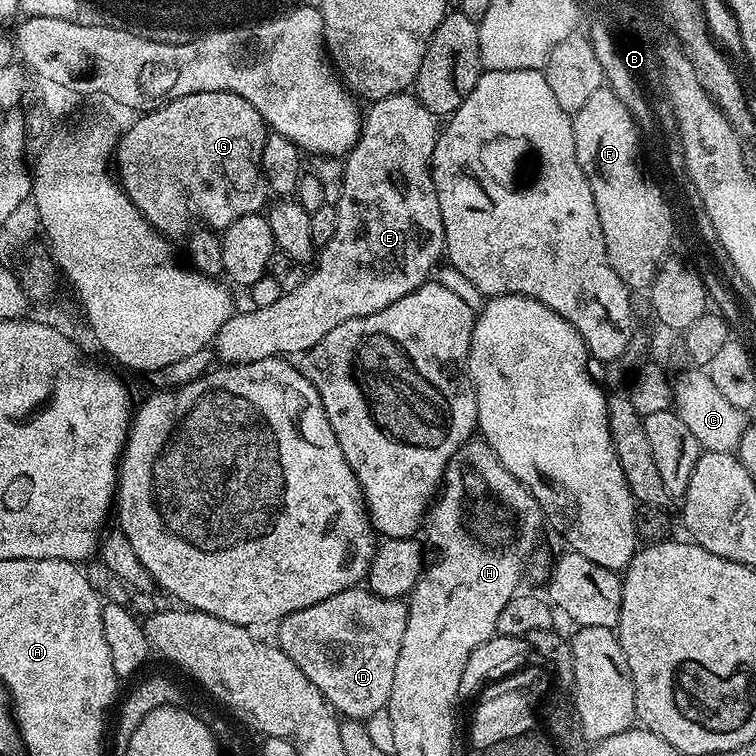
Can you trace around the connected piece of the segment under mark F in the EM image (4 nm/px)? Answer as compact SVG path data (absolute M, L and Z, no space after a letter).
M605 86L586 101L582 110L575 112L572 116L572 129L578 166L582 166L582 174L586 174L586 182L590 182L590 194L594 194L594 206L598 206L598 222L602 222L602 234L606 238L606 254L610 258L610 266L614 266L614 274L622 278L629 290L647 289L655 278L656 271L669 255L668 247L672 244L674 233L668 228L669 201L646 172L644 177L644 172L636 161L640 134L635 119L619 100L618 94Z

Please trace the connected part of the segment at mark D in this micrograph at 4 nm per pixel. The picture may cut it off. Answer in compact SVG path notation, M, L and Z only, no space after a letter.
M357 586L355 588L347 588L338 594L334 594L330 598L326 598L322 602L314 602L314 606L306 606L304 610L298 610L285 616L279 621L274 637L275 643L279 646L287 656L300 667L302 674L306 674L306 678L310 678L310 682L314 682L314 686L318 686L318 690L326 697L328 703L341 717L350 720L367 721L369 717L377 712L383 712L388 707L388 699L390 698L390 690L392 689L392 675L394 674L394 666L398 662L398 650L402 650L402 634L406 634L406 618L408 617L408 605L403 599L387 600L381 596L374 595L368 591L367 587Z

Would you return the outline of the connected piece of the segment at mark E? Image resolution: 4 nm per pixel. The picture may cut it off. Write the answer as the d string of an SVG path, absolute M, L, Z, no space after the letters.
M399 92L381 100L373 100L367 107L366 115L363 117L360 126L358 142L343 161L344 185L341 190L341 198L335 204L336 212L338 213L338 226L334 226L334 238L330 238L330 242L319 249L318 259L315 261L315 264L317 263L316 272L309 271L304 277L302 286L285 291L284 296L278 298L278 302L274 302L270 306L262 306L261 308L249 307L247 309L248 312L237 311L217 330L214 352L216 356L218 354L224 359L221 361L225 365L249 364L250 362L265 360L271 356L288 358L291 357L291 352L297 352L297 354L309 352L318 342L322 342L322 338L326 338L326 334L330 334L330 330L334 330L334 326L346 322L350 318L362 318L370 314L378 314L378 310L386 310L386 306L398 302L398 298L406 298L406 294L410 294L422 287L423 284L429 283L434 269L441 263L442 257L445 255L444 231L440 229L440 212L436 212L438 196L432 196L434 182L432 181L431 169L432 155L434 154L434 146L436 145L436 137L438 135L437 117L433 116L430 110L426 110L426 106L422 106L422 102L417 100L415 95L408 92Z

